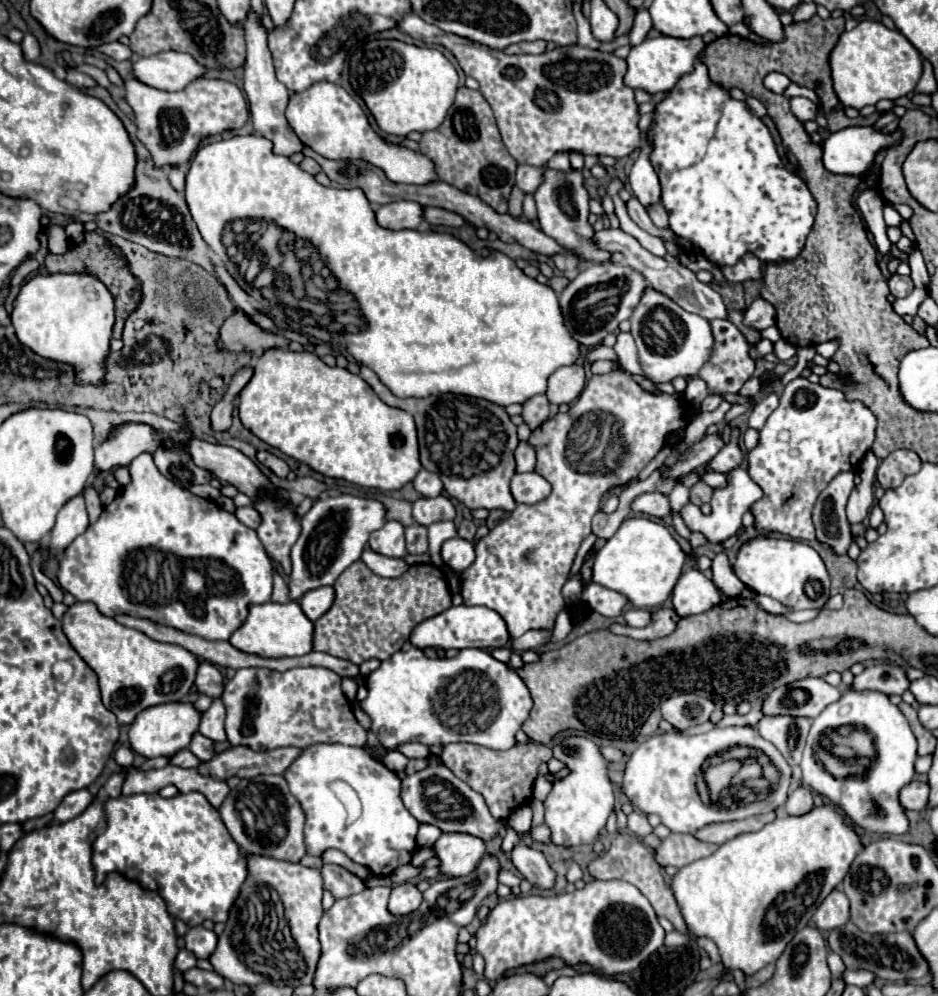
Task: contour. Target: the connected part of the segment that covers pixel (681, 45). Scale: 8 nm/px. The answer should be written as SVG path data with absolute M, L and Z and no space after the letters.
M646 38L642 44L632 46L626 62L628 62L628 72L624 76L624 84L630 88L640 88L646 90L648 94L658 94L664 90L670 90L680 76L692 72L694 62L698 58L698 52L704 48L702 38L692 38L692 40L680 40L680 38Z

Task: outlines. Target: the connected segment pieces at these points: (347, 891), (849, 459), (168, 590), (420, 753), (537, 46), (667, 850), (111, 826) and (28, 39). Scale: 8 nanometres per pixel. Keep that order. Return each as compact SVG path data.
M324 864L322 866L322 876L324 876L324 888L330 890L334 894L334 898L352 896L352 894L364 890L364 882L358 876L344 870L342 866Z
M796 378L782 388L780 404L760 430L760 440L746 456L750 478L760 484L764 496L752 504L754 526L758 532L780 532L794 540L814 540L812 508L820 492L842 472L858 470L860 460L872 448L876 438L876 418L862 402L848 402L840 390L830 390L812 384L806 378Z
M150 454L134 458L128 470L130 482L120 488L114 502L104 508L100 518L66 548L58 568L60 588L80 602L96 604L104 616L128 614L206 640L228 640L244 622L248 604L264 604L272 594L272 562L268 562L256 532L240 524L236 516L218 504L168 480L156 468Z
M400 744L396 750L408 758L426 758L430 754L430 748L424 744Z
M536 40L536 42L518 42L508 46L504 52L506 54L542 54L546 50L546 42L544 40Z
M670 834L662 840L662 844L656 848L656 860L660 866L688 866L700 858L710 856L716 852L716 844L700 842L692 834Z
M200 792L174 796L170 800L158 794L120 796L106 802L108 824L92 848L96 884L108 872L120 872L142 886L156 890L168 904L168 912L196 926L206 918L226 922L228 908L240 892L246 876L244 856L230 838L216 808Z
M26 34L20 46L22 46L22 52L24 52L24 58L26 58L26 60L34 62L34 60L38 58L38 54L40 54L40 46L38 46L38 42L36 42L36 38L34 38L32 34Z

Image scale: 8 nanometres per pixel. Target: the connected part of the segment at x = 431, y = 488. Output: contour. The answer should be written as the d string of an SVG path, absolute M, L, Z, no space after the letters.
M424 468L416 474L416 478L414 478L414 488L416 488L422 496L428 496L428 498L438 496L438 494L442 494L442 490L444 490L440 476L436 476L434 472L424 470Z

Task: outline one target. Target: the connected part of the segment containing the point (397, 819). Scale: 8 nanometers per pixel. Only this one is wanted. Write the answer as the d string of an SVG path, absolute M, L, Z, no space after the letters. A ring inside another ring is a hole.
M314 744L302 750L296 764L284 774L290 792L302 804L306 814L306 852L320 856L326 848L342 850L350 860L370 868L376 876L390 876L398 866L410 864L412 856L418 852L416 828L418 820L406 810L400 800L400 778L388 770L382 762L372 760L364 748L344 746L344 744ZM342 780L358 796L362 814L346 824L346 812L326 812L324 802L332 802L330 784Z

